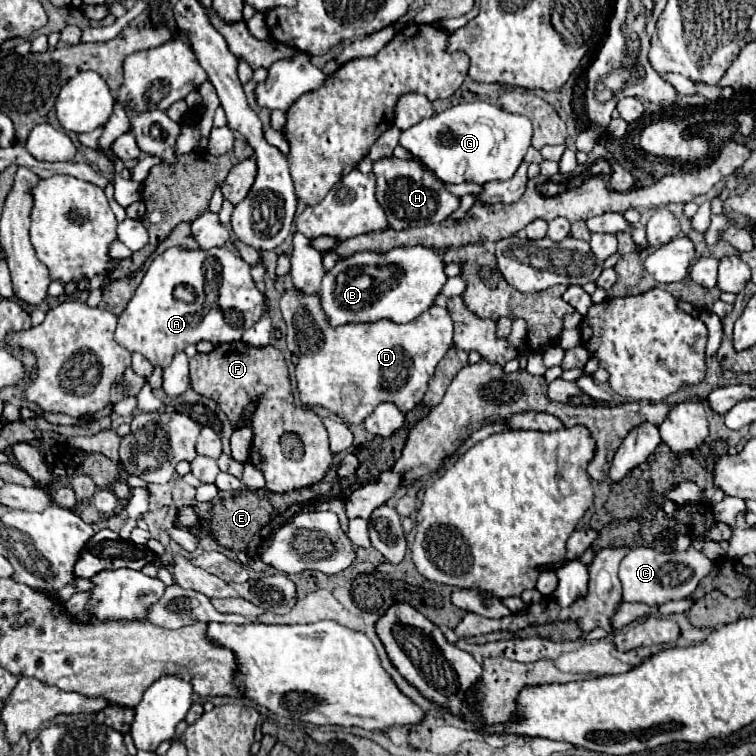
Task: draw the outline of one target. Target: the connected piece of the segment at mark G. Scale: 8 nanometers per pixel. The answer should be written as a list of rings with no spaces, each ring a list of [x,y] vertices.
[[[485,101],[461,103],[403,131],[399,143],[445,183],[507,181],[531,145],[531,121]]]

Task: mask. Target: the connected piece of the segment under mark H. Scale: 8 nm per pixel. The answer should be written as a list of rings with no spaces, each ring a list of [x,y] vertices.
[[[395,157],[379,159],[373,163],[373,175],[377,177],[377,201],[387,215],[389,227],[395,231],[403,231],[405,227],[421,227],[425,223],[441,223],[459,207],[459,197],[443,189],[437,177],[423,171],[417,161],[401,161]]]

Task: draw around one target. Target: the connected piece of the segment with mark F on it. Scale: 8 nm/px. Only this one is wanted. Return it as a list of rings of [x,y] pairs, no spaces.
[[[237,341],[219,345],[205,355],[197,353],[191,359],[191,387],[199,395],[213,399],[235,427],[241,423],[245,405],[249,401],[257,401],[257,411],[253,413],[253,447],[249,459],[263,473],[267,481],[265,487],[269,491],[291,493],[295,489],[319,483],[325,477],[333,461],[327,429],[315,413],[295,405],[287,363],[279,349],[271,345],[253,349]]]

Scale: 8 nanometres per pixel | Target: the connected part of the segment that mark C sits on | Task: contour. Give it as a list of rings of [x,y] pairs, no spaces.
[[[635,547],[619,565],[619,579],[623,585],[623,601],[639,601],[645,605],[661,605],[675,599],[689,597],[699,581],[711,571],[713,561],[701,551],[663,551],[659,547]]]

